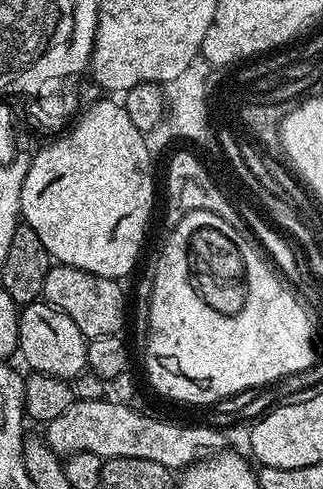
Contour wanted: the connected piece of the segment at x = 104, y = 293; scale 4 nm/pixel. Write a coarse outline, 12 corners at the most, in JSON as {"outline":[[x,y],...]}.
{"outline":[[50,266],[41,290],[86,340],[116,335],[116,279]]}

